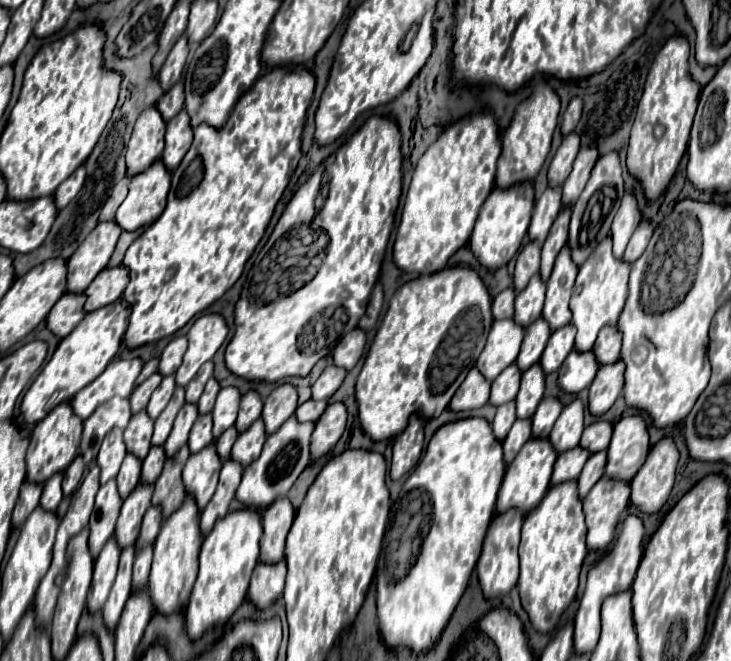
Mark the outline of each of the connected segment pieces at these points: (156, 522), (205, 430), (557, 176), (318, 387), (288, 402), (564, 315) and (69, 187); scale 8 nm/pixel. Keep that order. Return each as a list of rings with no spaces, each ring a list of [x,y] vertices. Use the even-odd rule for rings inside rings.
[[[152,505],[144,515],[142,531],[136,541],[136,549],[140,549],[142,545],[152,545],[158,531],[160,531],[160,525],[162,525],[162,509],[158,509],[158,505]]]
[[[210,413],[198,415],[196,423],[192,425],[190,437],[188,437],[190,451],[192,453],[198,453],[202,447],[206,447],[212,441],[214,441],[214,435],[212,435],[212,415]]]
[[[568,133],[558,147],[550,167],[548,167],[548,181],[550,185],[562,185],[572,169],[572,163],[576,159],[576,153],[580,149],[580,137],[576,133]]]
[[[328,365],[322,375],[316,379],[316,383],[312,385],[312,399],[328,399],[342,383],[346,375],[346,369],[338,367],[338,365]]]
[[[292,383],[278,385],[266,399],[262,419],[266,425],[266,433],[274,433],[290,415],[296,411],[298,389]]]
[[[564,245],[554,261],[552,275],[546,283],[546,301],[542,309],[542,317],[548,321],[552,331],[558,327],[564,327],[572,319],[570,299],[574,295],[576,273],[578,273],[578,267],[572,261],[570,247]]]
[[[80,165],[64,183],[60,183],[60,187],[54,193],[54,201],[56,201],[58,209],[64,209],[74,199],[74,195],[80,191],[80,187],[84,183],[84,177],[86,177],[86,169],[84,169],[84,165]]]

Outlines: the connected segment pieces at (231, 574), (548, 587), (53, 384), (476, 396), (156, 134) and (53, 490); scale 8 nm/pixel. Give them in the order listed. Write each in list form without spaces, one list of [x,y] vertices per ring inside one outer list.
[[[240,509],[228,513],[204,537],[200,551],[198,579],[194,583],[190,603],[186,607],[186,627],[192,639],[202,637],[202,633],[212,625],[226,623],[228,617],[246,599],[248,581],[252,569],[258,563],[260,537],[262,537],[262,523],[260,523],[260,513],[256,509]]]
[[[576,481],[566,485],[552,485],[550,493],[542,499],[542,505],[534,513],[526,513],[520,541],[520,579],[518,591],[522,607],[530,617],[530,623],[546,633],[554,629],[562,611],[572,603],[578,589],[578,575],[586,549],[586,525],[582,513],[582,501],[578,497]]]
[[[116,301],[114,305],[106,305],[102,309],[96,309],[94,313],[84,315],[84,319],[74,327],[74,331],[60,341],[52,359],[44,365],[40,375],[34,379],[30,389],[24,393],[20,411],[26,423],[34,425],[42,417],[46,417],[46,413],[58,403],[72,401],[72,397],[84,385],[94,381],[106,369],[106,365],[114,359],[114,355],[120,349],[122,337],[128,327],[128,315],[130,315],[130,309],[126,307],[124,301]]]
[[[470,369],[462,385],[458,387],[458,393],[454,393],[450,401],[452,411],[468,411],[468,409],[478,409],[488,401],[490,395],[490,381],[486,381],[478,369]]]
[[[154,105],[140,113],[126,151],[128,175],[140,173],[160,159],[164,149],[164,127],[164,119]]]
[[[56,473],[54,477],[50,477],[50,481],[46,481],[44,491],[42,491],[42,501],[40,507],[46,511],[56,511],[60,499],[62,499],[62,473]]]

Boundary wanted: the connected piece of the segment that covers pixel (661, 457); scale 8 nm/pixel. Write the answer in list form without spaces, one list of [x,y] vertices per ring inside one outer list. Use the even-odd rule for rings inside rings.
[[[662,437],[650,447],[642,469],[630,481],[630,501],[644,513],[656,513],[668,499],[678,465],[678,449],[672,437]]]

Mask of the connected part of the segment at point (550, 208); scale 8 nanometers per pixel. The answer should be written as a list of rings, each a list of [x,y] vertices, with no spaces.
[[[548,187],[540,199],[534,205],[534,213],[532,213],[532,223],[528,227],[528,237],[530,239],[538,239],[540,243],[546,239],[552,221],[556,219],[558,211],[562,207],[562,191],[560,187]]]

